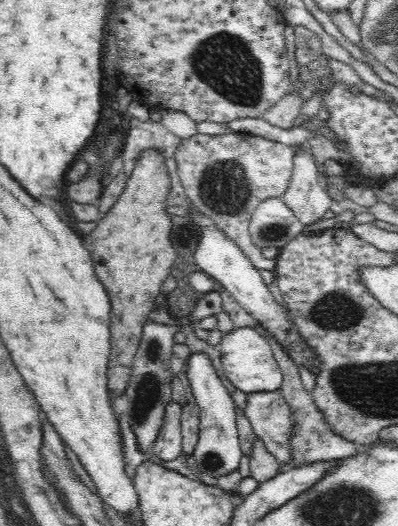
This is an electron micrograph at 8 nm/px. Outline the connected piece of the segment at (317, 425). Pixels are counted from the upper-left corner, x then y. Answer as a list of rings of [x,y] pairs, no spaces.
[[[258,328],[256,330],[265,337],[267,344],[271,346],[273,358],[279,366],[281,380],[277,389],[281,393],[287,409],[286,457],[284,459],[276,458],[275,464],[285,466],[287,462],[291,462],[293,465],[299,463],[314,465],[319,460],[329,460],[337,455],[350,453],[352,451],[351,442],[347,441],[347,438],[343,438],[341,434],[337,434],[337,431],[333,430],[333,425],[325,419],[325,414],[317,408],[315,401],[302,384],[297,366],[289,362],[289,358],[281,352],[281,348],[263,330],[258,330]]]

